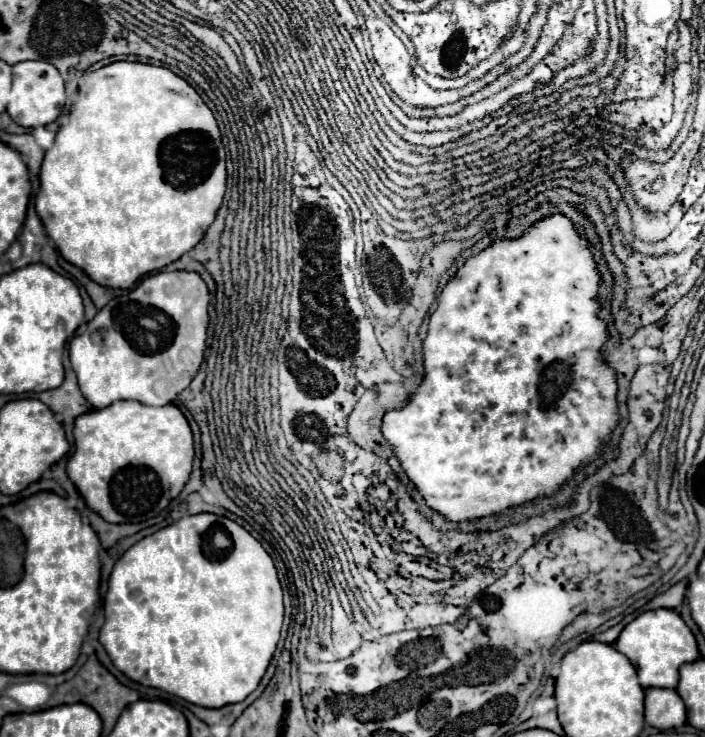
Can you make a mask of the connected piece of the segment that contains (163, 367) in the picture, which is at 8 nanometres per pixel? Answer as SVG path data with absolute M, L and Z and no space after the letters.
M160 271L160 273L154 273L154 275L148 275L144 277L134 289L130 289L128 293L124 293L122 297L116 297L112 299L106 307L102 307L96 317L86 325L86 331L76 335L72 341L70 341L70 361L72 361L72 367L78 375L78 385L80 385L80 391L82 395L88 399L88 403L96 409L102 409L102 407L108 407L110 403L114 401L120 401L120 399L134 399L134 401L140 401L144 405L168 405L172 403L174 395L178 395L180 391L184 391L190 381L194 379L194 375L198 373L202 361L204 361L204 353L206 353L206 341L208 341L208 323L210 323L210 315L208 315L208 305L210 305L210 291L208 291L208 285L206 281L194 273L194 271Z

